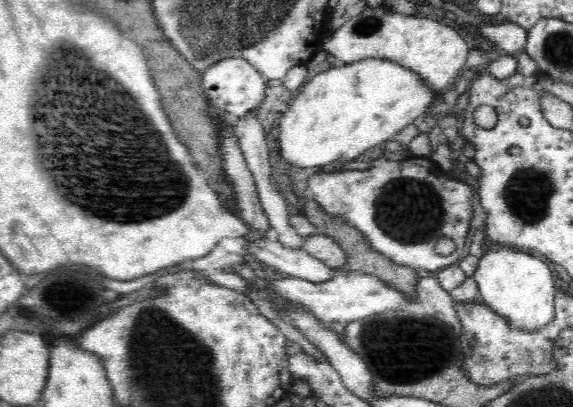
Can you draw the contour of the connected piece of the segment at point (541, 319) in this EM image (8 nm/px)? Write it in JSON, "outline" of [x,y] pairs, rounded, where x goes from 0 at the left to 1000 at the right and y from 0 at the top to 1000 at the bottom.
{"outline":[[[871,609],[850,617],[832,639],[831,666],[824,673],[836,710],[839,744],[860,759],[888,789],[890,799],[913,813],[927,816],[944,811],[958,796],[969,776],[967,732],[972,720],[965,666],[958,658],[958,644],[921,614],[902,609]]]}

